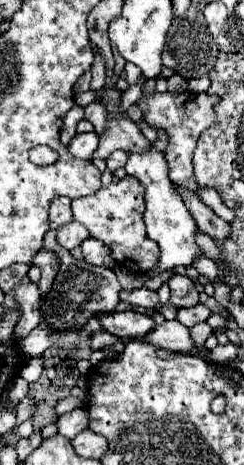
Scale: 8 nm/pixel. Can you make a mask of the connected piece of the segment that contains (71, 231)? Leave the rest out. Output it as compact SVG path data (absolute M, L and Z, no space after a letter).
M72 221L72 223L68 223L66 227L58 229L58 231L56 231L56 237L58 237L58 243L60 243L64 249L72 251L72 249L74 249L74 247L78 247L84 239L88 239L88 237L90 237L90 233L86 231L86 227L84 227L84 225L80 225L80 223Z

